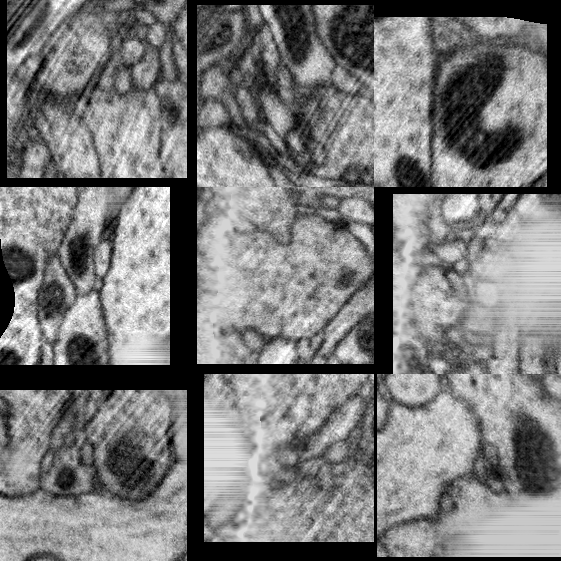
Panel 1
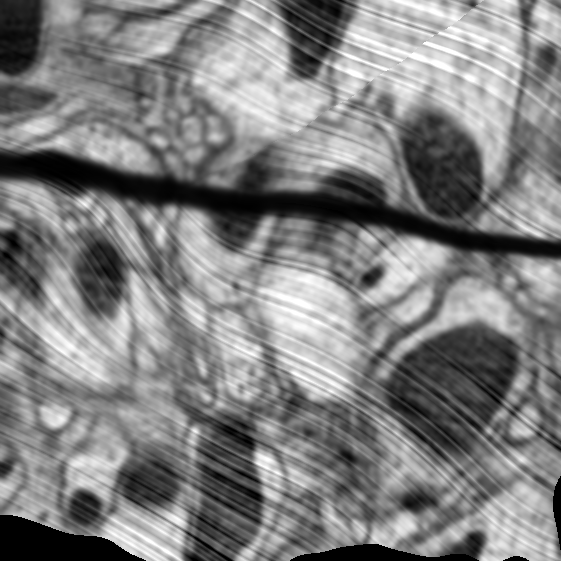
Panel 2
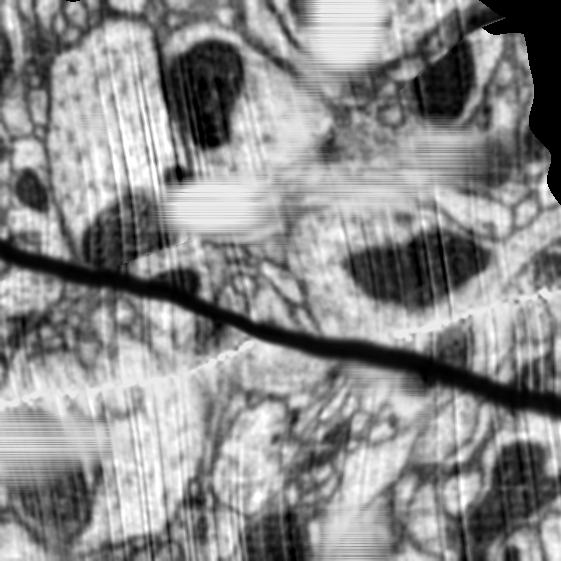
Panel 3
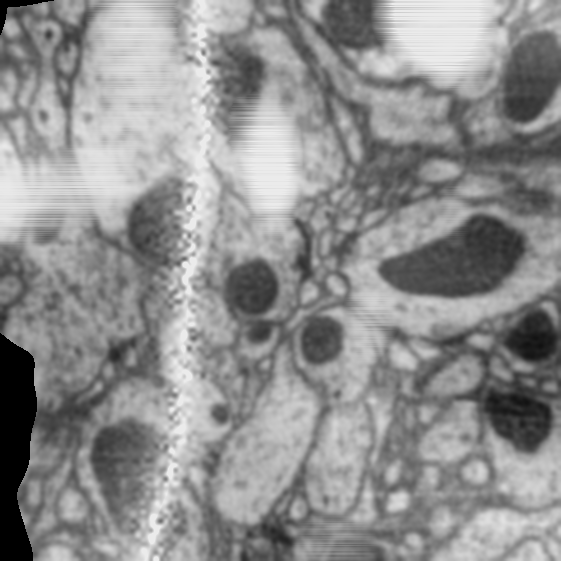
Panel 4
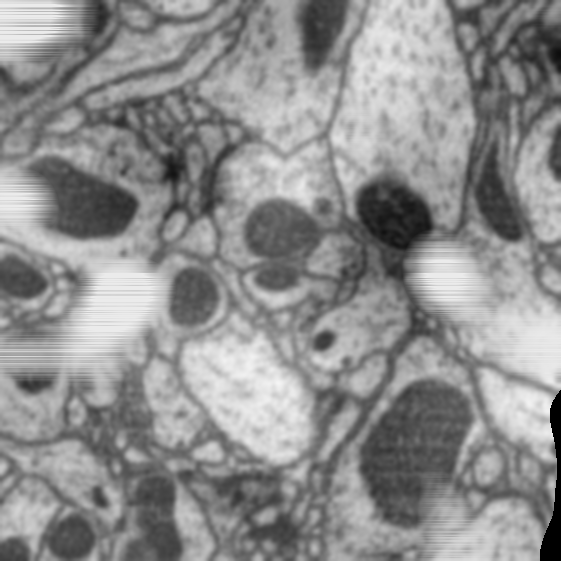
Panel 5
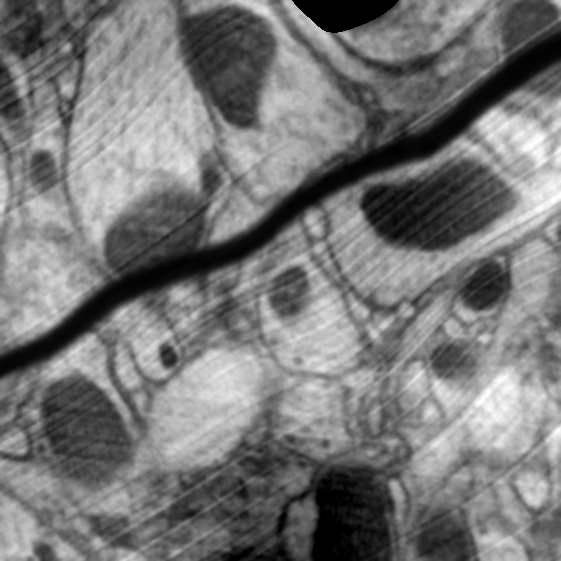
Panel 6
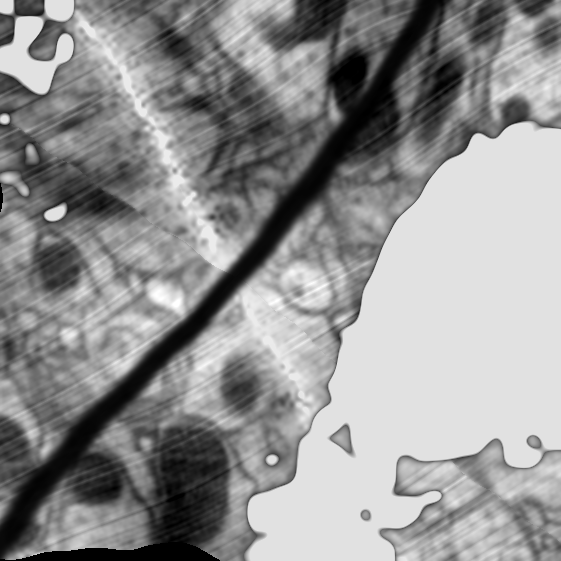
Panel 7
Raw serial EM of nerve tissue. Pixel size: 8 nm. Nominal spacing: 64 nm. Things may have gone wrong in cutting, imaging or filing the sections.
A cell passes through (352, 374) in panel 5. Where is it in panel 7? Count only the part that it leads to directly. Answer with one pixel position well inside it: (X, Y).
(341, 276)

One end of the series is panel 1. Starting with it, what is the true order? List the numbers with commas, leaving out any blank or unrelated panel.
1, 7, 3, 6, 2, 4, 5

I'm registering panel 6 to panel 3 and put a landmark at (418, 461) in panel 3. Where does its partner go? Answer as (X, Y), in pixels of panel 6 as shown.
(480, 444)

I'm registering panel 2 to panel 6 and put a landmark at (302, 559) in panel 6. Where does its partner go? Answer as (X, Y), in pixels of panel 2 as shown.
(268, 502)

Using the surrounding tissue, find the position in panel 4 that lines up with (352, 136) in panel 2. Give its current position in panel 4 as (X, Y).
(246, 229)

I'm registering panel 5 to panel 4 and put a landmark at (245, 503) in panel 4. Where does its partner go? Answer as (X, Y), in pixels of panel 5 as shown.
(285, 444)

